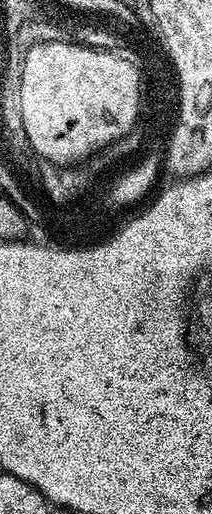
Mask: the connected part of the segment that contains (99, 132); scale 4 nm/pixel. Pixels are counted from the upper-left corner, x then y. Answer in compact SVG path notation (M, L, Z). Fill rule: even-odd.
M55 38L52 41L46 41L38 45L32 46L32 49L25 56L24 65L22 66L22 118L27 123L25 128L24 140L34 151L37 152L39 159L49 160L50 163L60 165L77 165L95 152L99 152L106 146L106 141L111 140L113 136L119 135L121 131L126 129L134 115L134 74L132 69L122 60L116 60L109 51L100 51L96 48L87 48L85 45L69 42L67 39Z

